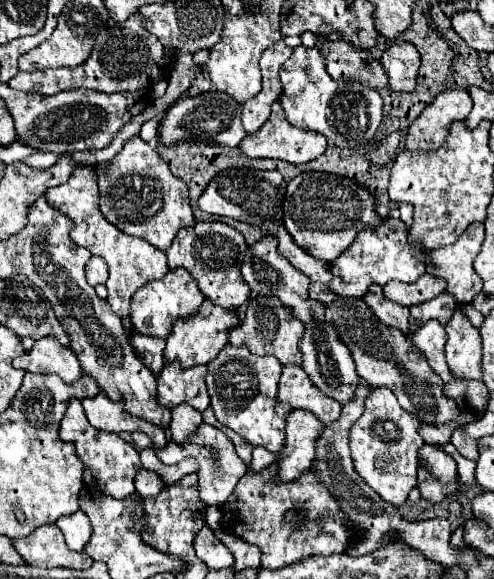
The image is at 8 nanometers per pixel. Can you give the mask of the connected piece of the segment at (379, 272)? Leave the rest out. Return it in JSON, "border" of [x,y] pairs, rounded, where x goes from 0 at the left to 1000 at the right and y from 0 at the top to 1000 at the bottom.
{"border":[[[777,378],[761,392],[733,392],[721,406],[721,416],[668,454],[672,485],[666,497],[688,513],[737,513],[749,492],[781,492],[781,485],[806,482],[818,489],[842,485],[858,465],[858,437],[830,423],[826,396],[810,378]]]}

